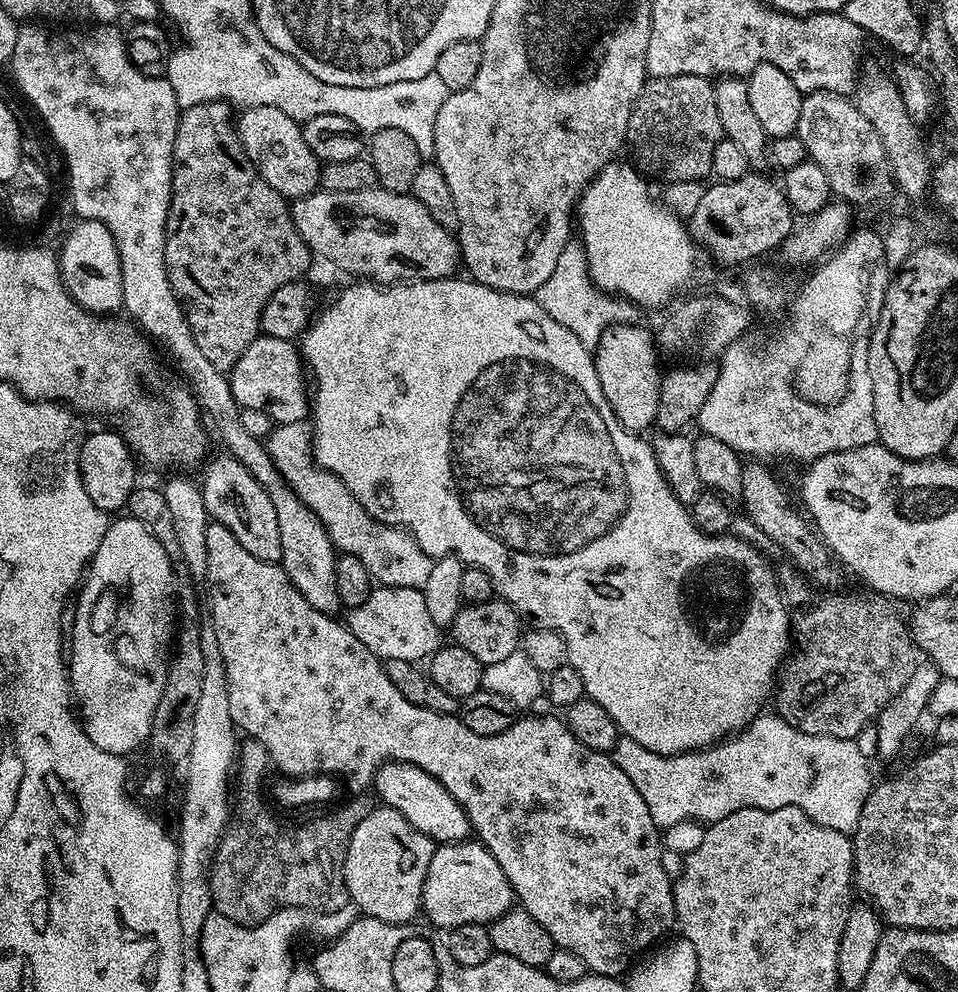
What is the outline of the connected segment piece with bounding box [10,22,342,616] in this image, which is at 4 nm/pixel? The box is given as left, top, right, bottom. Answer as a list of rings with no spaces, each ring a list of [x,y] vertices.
[[[24,22],[19,25],[10,61],[12,76],[20,87],[19,95],[36,107],[53,142],[60,147],[60,152],[68,163],[68,188],[72,191],[72,208],[77,212],[75,215],[82,220],[102,222],[102,226],[106,226],[106,230],[114,234],[118,258],[122,262],[123,311],[128,311],[127,315],[157,345],[160,343],[168,351],[169,358],[184,375],[183,383],[194,393],[207,417],[209,414],[212,418],[216,436],[224,443],[223,451],[239,458],[242,466],[246,466],[246,470],[250,470],[250,474],[254,474],[254,478],[266,490],[266,494],[270,494],[270,502],[274,502],[274,510],[278,514],[278,534],[282,538],[282,558],[279,565],[290,582],[294,582],[298,594],[302,594],[302,598],[306,598],[306,602],[310,602],[314,610],[322,610],[322,614],[327,616],[336,616],[342,608],[336,581],[338,550],[332,544],[326,526],[322,526],[320,519],[304,505],[302,498],[294,494],[292,487],[274,466],[267,443],[254,438],[254,434],[249,434],[242,426],[241,407],[232,397],[229,377],[216,369],[210,358],[206,358],[206,354],[202,354],[186,309],[176,297],[168,277],[166,222],[172,205],[172,151],[182,115],[174,86],[170,86],[164,76],[142,74],[142,70],[138,70],[134,62],[130,62],[128,45],[122,32],[119,32],[119,27],[98,23],[80,26],[84,28],[64,27],[68,26],[49,26],[44,22]]]

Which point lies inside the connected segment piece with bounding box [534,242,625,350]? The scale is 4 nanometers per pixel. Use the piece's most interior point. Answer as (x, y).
(570, 296)

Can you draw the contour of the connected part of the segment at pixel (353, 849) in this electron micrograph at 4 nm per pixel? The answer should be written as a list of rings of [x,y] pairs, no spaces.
[[[387,806],[373,807],[362,822],[354,830],[348,843],[344,859],[344,881],[348,891],[348,899],[355,904],[363,915],[378,918],[391,924],[412,924],[415,916],[422,912],[422,890],[426,882],[426,870],[430,868],[430,858],[434,858],[437,841],[430,839],[422,830],[410,826],[398,810]]]

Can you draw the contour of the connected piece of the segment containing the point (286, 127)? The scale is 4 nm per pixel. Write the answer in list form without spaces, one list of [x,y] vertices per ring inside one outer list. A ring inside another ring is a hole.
[[[254,106],[245,108],[239,113],[236,133],[240,135],[242,146],[246,150],[248,160],[256,167],[256,173],[274,190],[278,190],[281,196],[285,198],[311,196],[320,188],[322,162],[316,157],[314,150],[310,150],[310,146],[306,146],[301,121],[290,118],[290,114],[282,114],[282,110],[278,110],[278,106]]]

